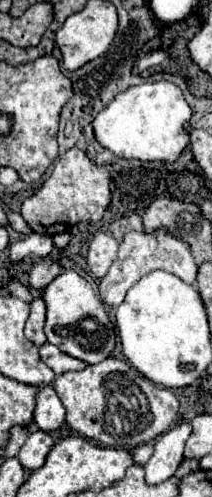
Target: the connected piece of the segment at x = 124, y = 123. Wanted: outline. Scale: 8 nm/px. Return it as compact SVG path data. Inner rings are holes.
M170 81L142 83L118 93L114 101L92 121L96 141L114 155L138 161L176 161L190 141L184 129L190 121L190 107L182 91Z

